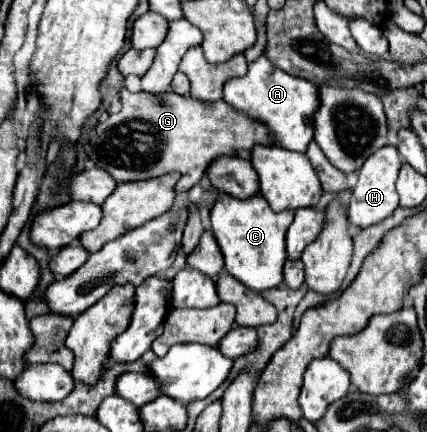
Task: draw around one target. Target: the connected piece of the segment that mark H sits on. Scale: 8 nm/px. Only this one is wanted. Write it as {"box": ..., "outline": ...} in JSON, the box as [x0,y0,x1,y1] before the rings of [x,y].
{"box":[348,146,402,228],"outline":[[[384,146],[378,152],[374,152],[372,156],[368,156],[368,160],[364,162],[364,166],[358,170],[358,184],[352,190],[352,198],[348,204],[348,220],[352,226],[356,228],[368,228],[372,224],[382,222],[384,218],[392,216],[392,212],[398,208],[398,192],[396,192],[396,178],[398,178],[398,170],[402,166],[402,160],[398,156],[396,146]]]}

